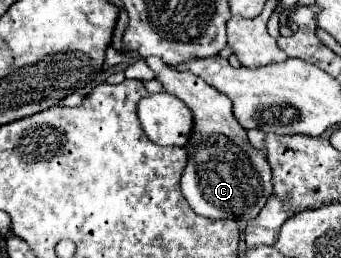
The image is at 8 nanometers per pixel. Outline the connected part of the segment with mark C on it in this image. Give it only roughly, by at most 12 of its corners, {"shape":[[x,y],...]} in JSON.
{"shape":[[146,63],[194,113],[182,193],[198,215],[256,217],[272,169],[232,101]]}

